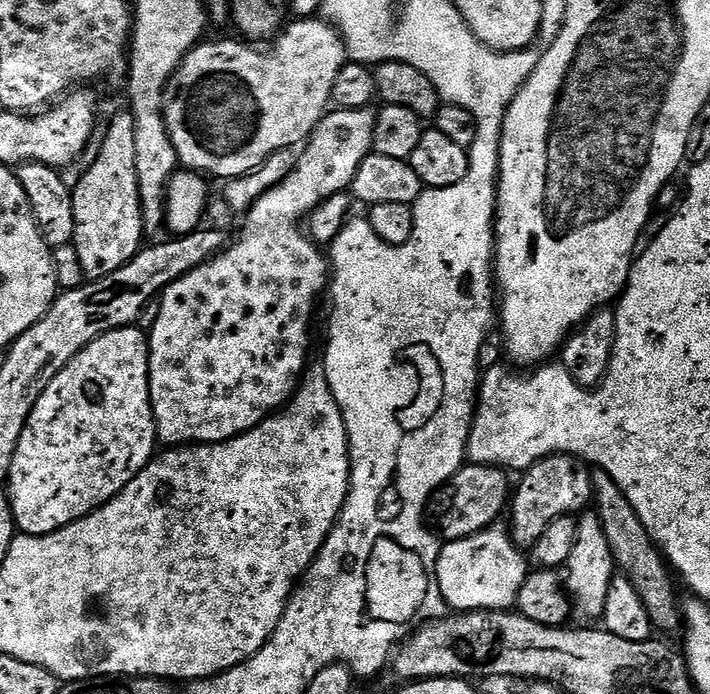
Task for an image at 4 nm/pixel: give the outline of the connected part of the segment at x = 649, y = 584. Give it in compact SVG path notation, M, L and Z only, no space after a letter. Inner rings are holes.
M601 468L591 471L591 484L594 508L606 531L611 554L617 567L627 576L638 590L638 594L650 614L653 627L657 630L672 630L680 624L680 600L672 584L672 572L651 536L642 526L641 519L617 484ZM672 579L672 580L671 580Z

